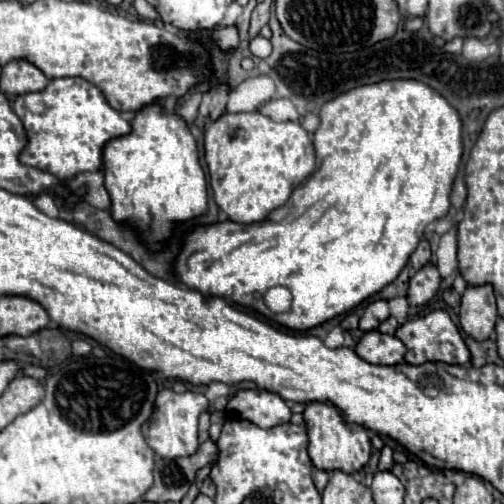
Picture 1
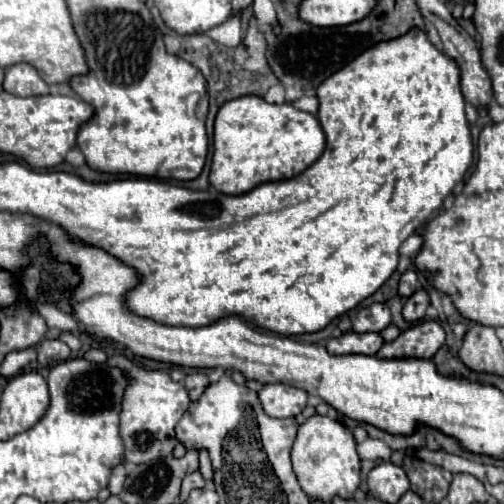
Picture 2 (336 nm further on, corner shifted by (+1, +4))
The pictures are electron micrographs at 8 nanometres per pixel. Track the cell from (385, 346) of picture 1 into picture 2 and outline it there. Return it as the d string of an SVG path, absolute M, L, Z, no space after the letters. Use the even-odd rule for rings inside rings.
M345 332L339 338L333 338L327 344L331 354L377 354L383 346L383 338L379 334L359 334L359 332Z

